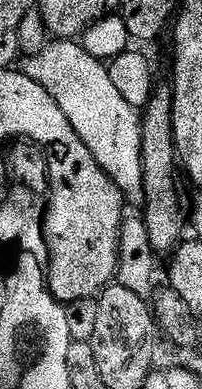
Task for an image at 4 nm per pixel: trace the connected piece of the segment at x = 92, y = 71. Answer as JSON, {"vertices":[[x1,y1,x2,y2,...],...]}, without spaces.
{"vertices":[[52,39,45,50,36,56,23,56,21,70,33,78,61,106,65,118,73,126,73,130,85,142,86,148,94,156,94,160,107,172,107,176,121,190,124,201,128,205,143,204,143,167,141,166,141,134,143,133,142,115,138,109,126,102,122,94,117,92,110,77,110,70,104,61,93,58,84,50,82,43,75,40]]}

